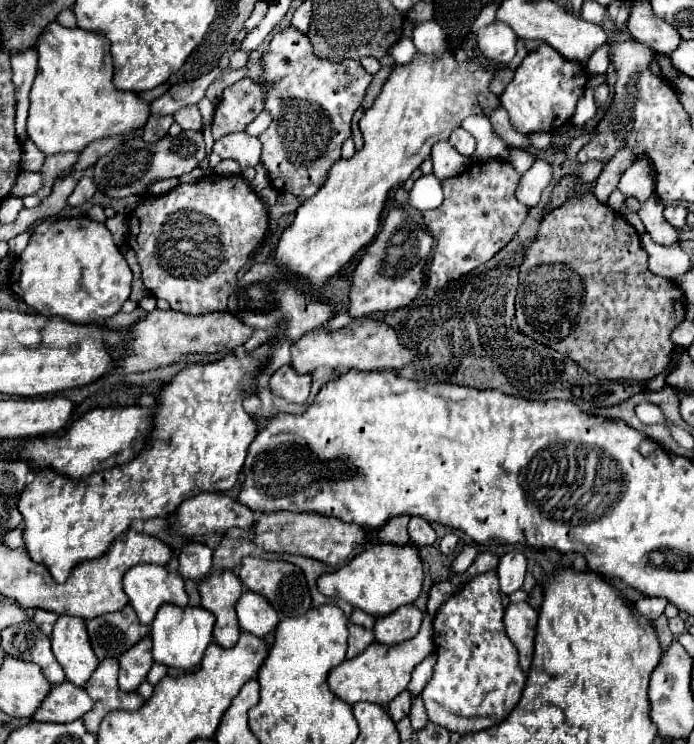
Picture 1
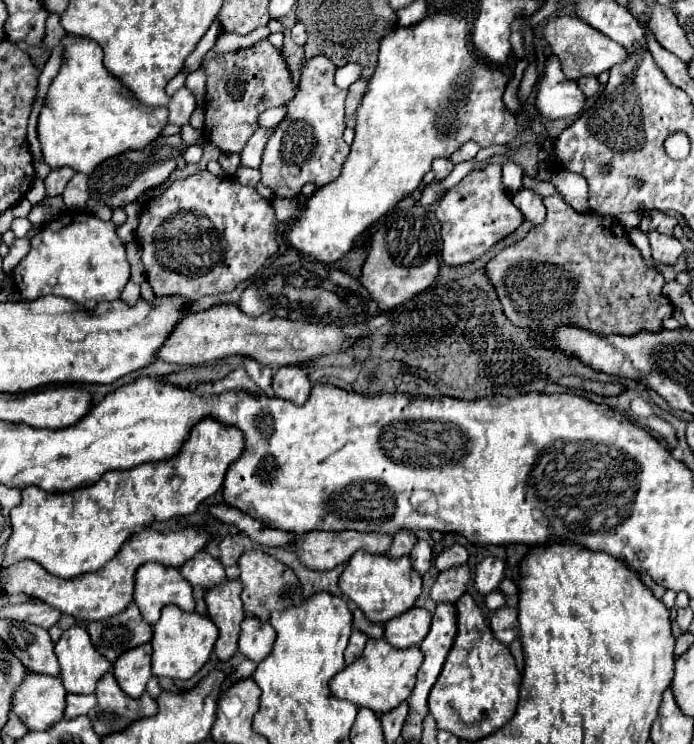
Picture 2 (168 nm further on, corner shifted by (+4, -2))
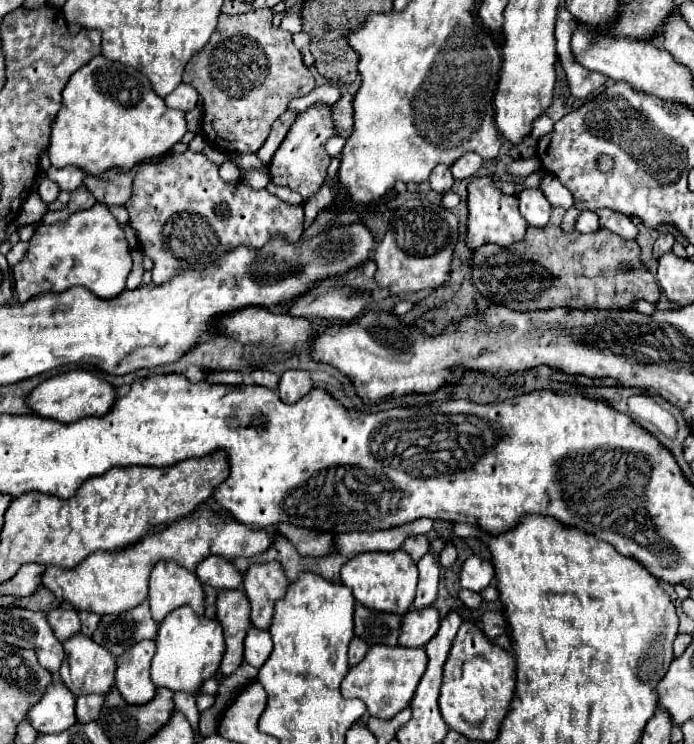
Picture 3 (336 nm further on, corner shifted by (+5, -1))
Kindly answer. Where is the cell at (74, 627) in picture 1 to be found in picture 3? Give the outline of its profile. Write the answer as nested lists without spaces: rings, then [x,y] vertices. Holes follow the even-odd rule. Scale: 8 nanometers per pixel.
[[[81,633],[63,641],[63,649],[65,659],[59,675],[73,695],[107,693],[111,689],[115,681],[115,659],[107,649]]]

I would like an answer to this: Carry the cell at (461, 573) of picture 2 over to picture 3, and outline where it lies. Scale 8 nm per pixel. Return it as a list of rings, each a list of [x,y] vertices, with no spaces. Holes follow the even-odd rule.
[[[447,543],[447,547],[441,551],[439,563],[441,563],[445,569],[455,567],[455,563],[457,563],[457,551],[455,551],[455,547],[453,547],[451,543]]]

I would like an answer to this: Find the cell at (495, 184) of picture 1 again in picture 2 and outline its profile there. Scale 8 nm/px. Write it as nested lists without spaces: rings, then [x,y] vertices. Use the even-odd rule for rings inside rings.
[[[488,164],[482,170],[472,170],[460,184],[452,186],[440,200],[436,218],[442,224],[442,260],[450,266],[472,262],[524,222],[524,216],[504,190],[500,164]]]

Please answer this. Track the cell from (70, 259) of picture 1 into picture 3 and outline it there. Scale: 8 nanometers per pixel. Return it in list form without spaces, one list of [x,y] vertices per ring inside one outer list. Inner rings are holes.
[[[97,203],[91,209],[73,213],[61,223],[37,225],[25,259],[13,267],[15,293],[19,301],[29,301],[45,291],[61,293],[83,285],[97,297],[111,299],[125,289],[131,265],[133,261],[121,225],[109,213],[107,205]]]

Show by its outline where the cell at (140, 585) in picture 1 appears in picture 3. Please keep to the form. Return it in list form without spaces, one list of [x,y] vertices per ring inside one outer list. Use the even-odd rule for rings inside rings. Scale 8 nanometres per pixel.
[[[157,561],[149,579],[149,605],[157,623],[161,623],[169,611],[181,605],[189,605],[195,613],[203,615],[201,581],[173,561]]]

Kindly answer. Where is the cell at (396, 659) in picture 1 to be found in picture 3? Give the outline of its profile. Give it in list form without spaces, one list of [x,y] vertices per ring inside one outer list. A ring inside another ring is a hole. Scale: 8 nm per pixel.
[[[373,645],[367,651],[365,659],[347,671],[341,683],[341,695],[345,699],[351,699],[351,697],[361,699],[367,705],[369,715],[389,719],[409,705],[419,685],[419,679],[425,673],[425,667],[427,667],[427,655],[421,647]]]

